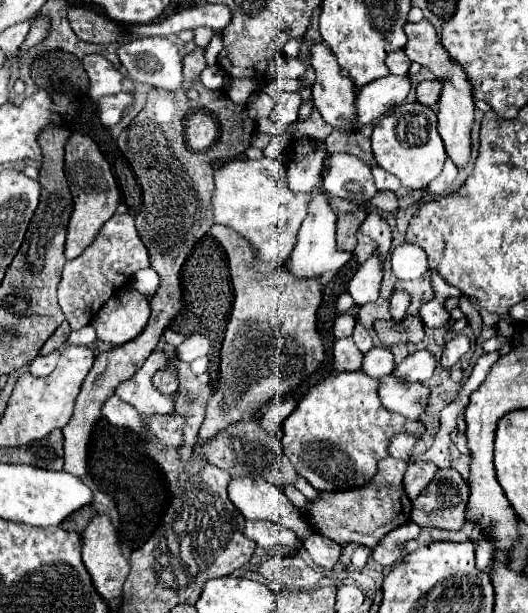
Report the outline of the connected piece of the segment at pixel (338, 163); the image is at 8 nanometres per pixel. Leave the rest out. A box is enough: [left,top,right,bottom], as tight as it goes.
[323,153,377,203]

